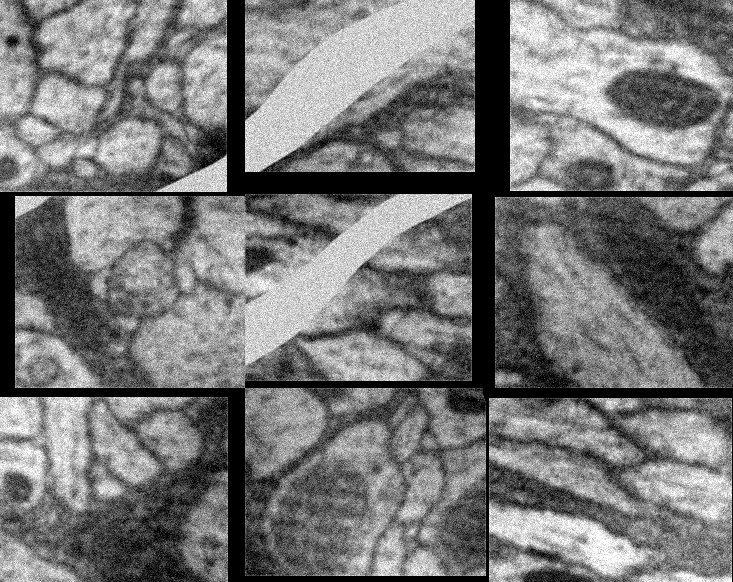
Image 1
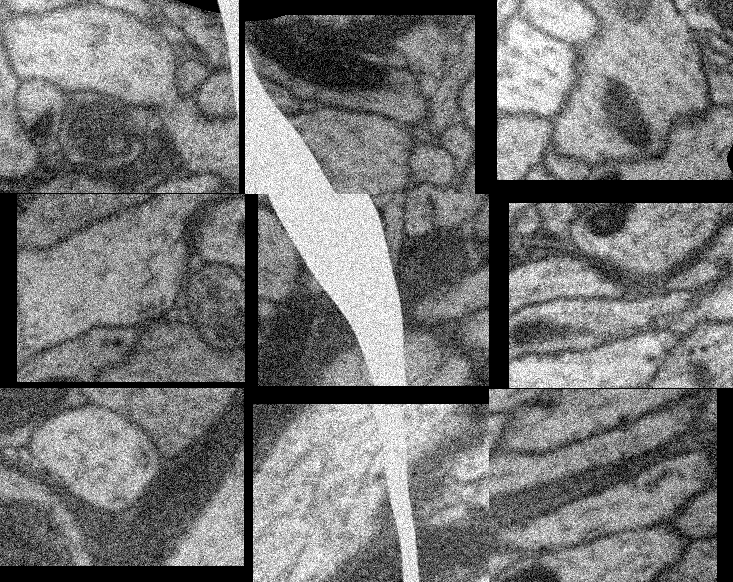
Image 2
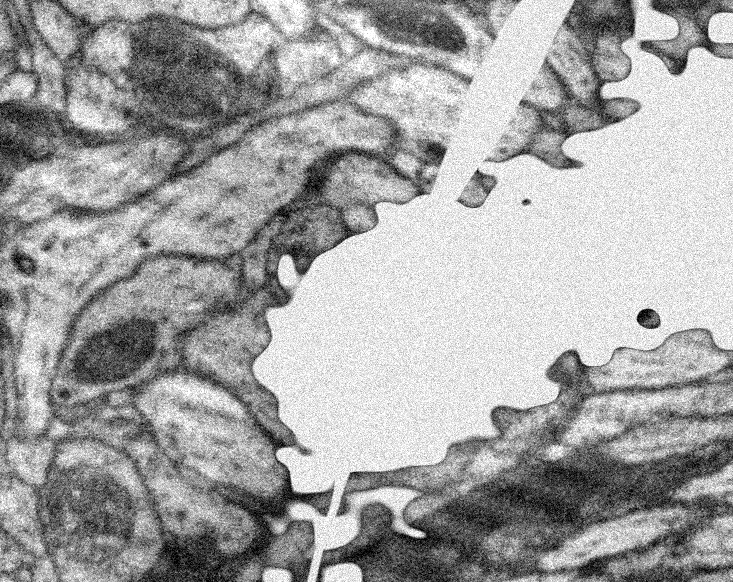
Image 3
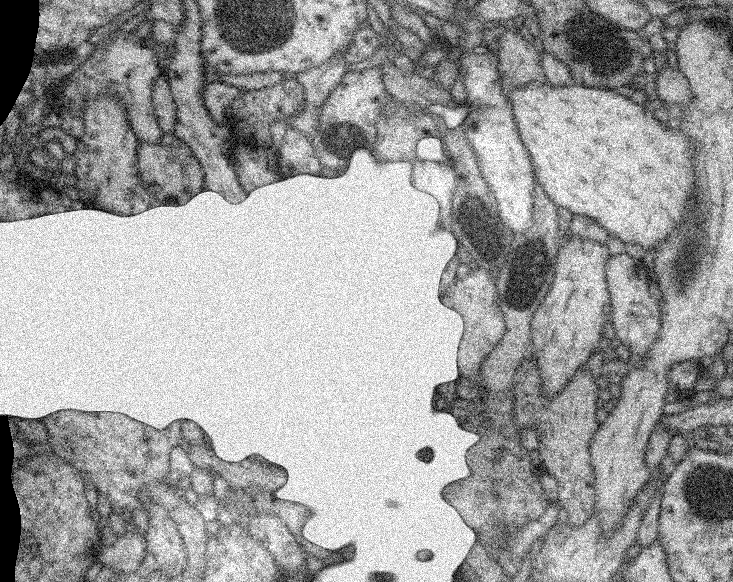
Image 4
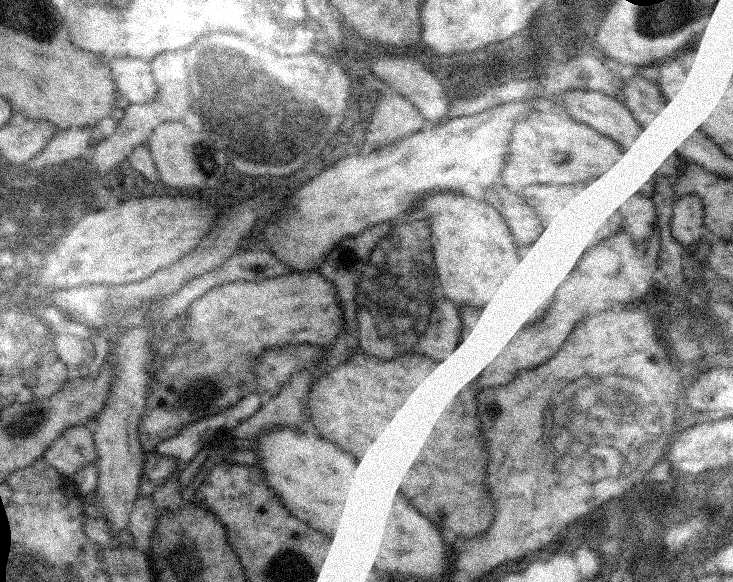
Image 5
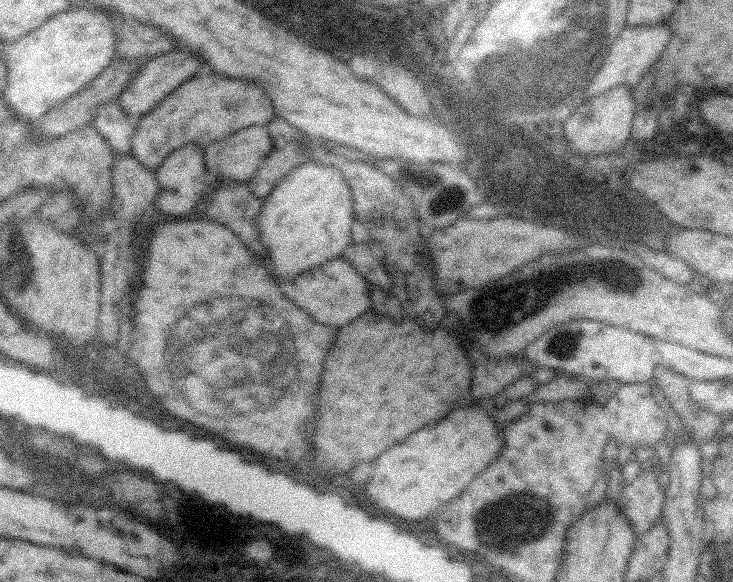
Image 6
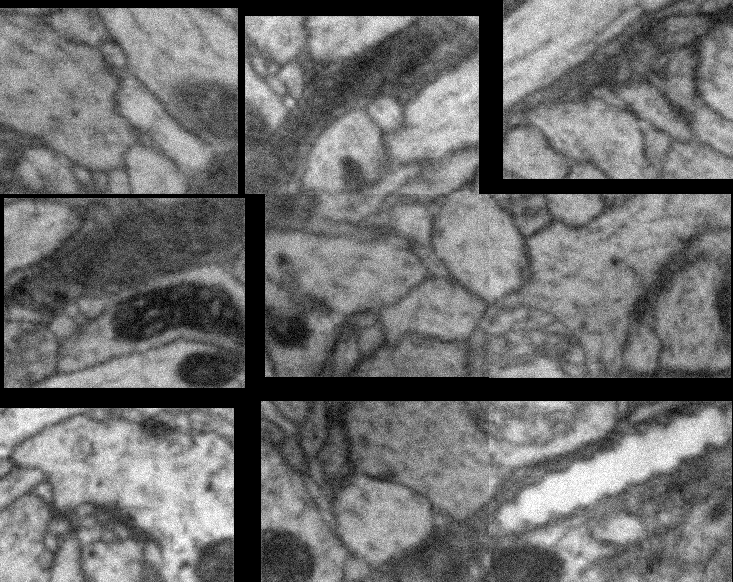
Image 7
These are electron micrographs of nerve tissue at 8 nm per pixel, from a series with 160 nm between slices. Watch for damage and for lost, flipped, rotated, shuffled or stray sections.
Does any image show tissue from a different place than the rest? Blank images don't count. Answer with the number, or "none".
4

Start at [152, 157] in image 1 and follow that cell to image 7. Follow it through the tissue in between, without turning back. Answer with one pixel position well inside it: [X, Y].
[525, 151]

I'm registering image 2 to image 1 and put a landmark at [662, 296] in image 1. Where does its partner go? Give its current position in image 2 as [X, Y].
[171, 511]

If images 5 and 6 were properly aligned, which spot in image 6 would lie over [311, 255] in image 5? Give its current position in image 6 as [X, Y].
[491, 204]

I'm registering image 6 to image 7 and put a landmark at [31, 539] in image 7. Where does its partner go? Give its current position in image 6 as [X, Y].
[712, 493]

